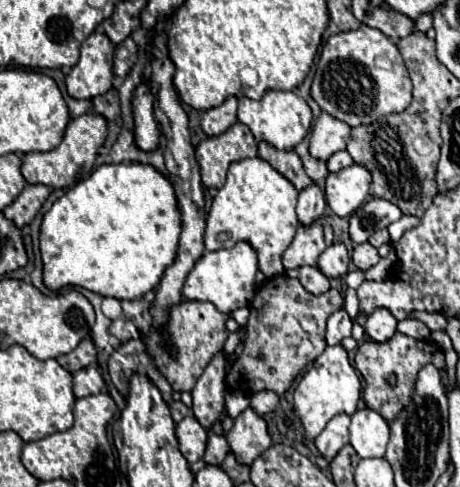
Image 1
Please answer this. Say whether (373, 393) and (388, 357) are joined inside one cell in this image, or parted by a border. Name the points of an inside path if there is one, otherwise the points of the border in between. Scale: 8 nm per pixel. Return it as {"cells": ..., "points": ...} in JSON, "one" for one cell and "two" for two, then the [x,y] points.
{"cells":"one","points":[[381,372]]}

